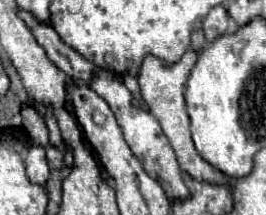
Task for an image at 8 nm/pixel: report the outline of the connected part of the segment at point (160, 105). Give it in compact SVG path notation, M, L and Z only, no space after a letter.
M187 50L183 54L183 58L173 64L173 66L165 66L159 58L153 58L153 56L147 56L141 64L141 72L139 72L139 86L141 86L141 96L145 100L145 104L149 106L149 112L159 120L161 128L163 128L163 134L167 136L167 140L171 142L175 154L177 154L177 162L181 166L183 172L187 172L189 176L193 176L195 180L201 180L201 182L211 182L211 184L227 184L227 176L221 174L217 168L213 168L209 162L205 162L197 150L195 150L195 144L191 140L191 130L189 130L189 114L187 114L187 108L185 108L185 84L187 84L187 78L189 78L189 72L191 68L195 66L197 62L197 52L193 50Z

